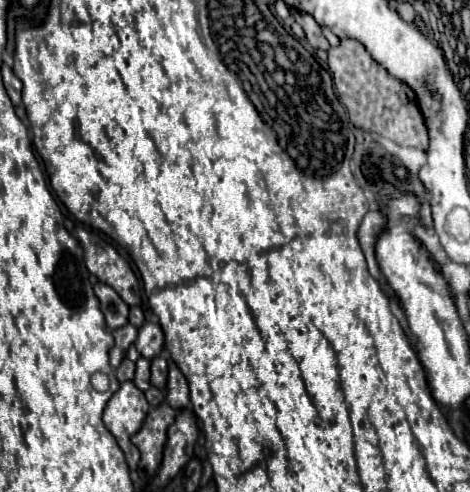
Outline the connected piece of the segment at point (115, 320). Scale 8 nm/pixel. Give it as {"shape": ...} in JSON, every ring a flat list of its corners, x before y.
{"shape":[[105,283,95,285,95,295,99,299,105,323,109,329,123,327,129,317,129,305,117,295,117,291]]}

